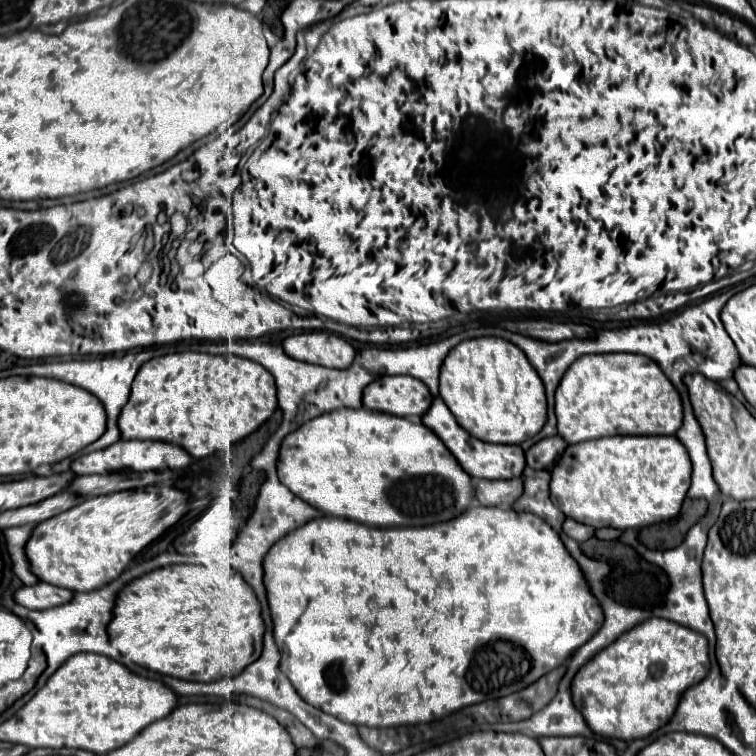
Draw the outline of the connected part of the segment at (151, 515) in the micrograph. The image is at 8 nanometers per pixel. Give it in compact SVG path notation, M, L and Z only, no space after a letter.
M143 486L95 496L39 522L25 546L31 572L47 584L71 592L89 592L113 582L129 560L159 538L187 512L187 494L171 486Z

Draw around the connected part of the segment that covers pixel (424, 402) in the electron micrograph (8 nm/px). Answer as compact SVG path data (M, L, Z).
M381 376L363 390L363 406L395 416L423 416L431 404L431 392L411 376Z

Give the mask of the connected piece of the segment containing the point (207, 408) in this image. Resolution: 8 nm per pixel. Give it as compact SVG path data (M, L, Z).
M179 352L145 362L131 388L131 396L119 414L123 440L163 440L181 446L193 458L205 458L217 450L227 450L247 434L257 430L277 408L275 380L257 362L241 356L213 356L201 352Z

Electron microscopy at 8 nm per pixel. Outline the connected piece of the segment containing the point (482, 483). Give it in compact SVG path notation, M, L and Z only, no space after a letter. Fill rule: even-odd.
M473 480L475 498L483 506L503 506L509 508L523 492L521 480Z

